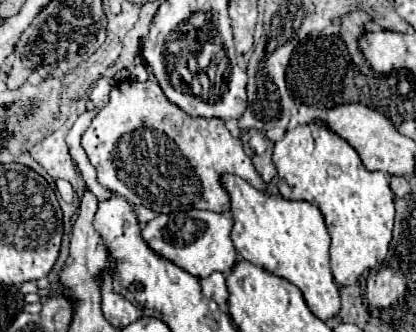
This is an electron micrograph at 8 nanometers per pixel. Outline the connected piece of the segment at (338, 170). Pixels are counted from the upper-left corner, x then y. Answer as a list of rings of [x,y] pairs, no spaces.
[[[321,123],[299,125],[299,127],[287,131],[285,137],[275,143],[273,163],[279,173],[279,181],[277,181],[279,193],[285,199],[293,199],[293,201],[303,199],[321,209],[327,231],[331,235],[329,255],[331,255],[331,271],[333,271],[335,283],[339,283],[343,287],[353,285],[359,281],[359,277],[365,271],[383,265],[387,247],[391,241],[391,229],[393,229],[393,217],[395,217],[393,191],[389,189],[389,179],[385,173],[367,171],[363,167],[357,151],[347,141],[343,141],[341,137],[337,137],[329,129],[325,129]]]

